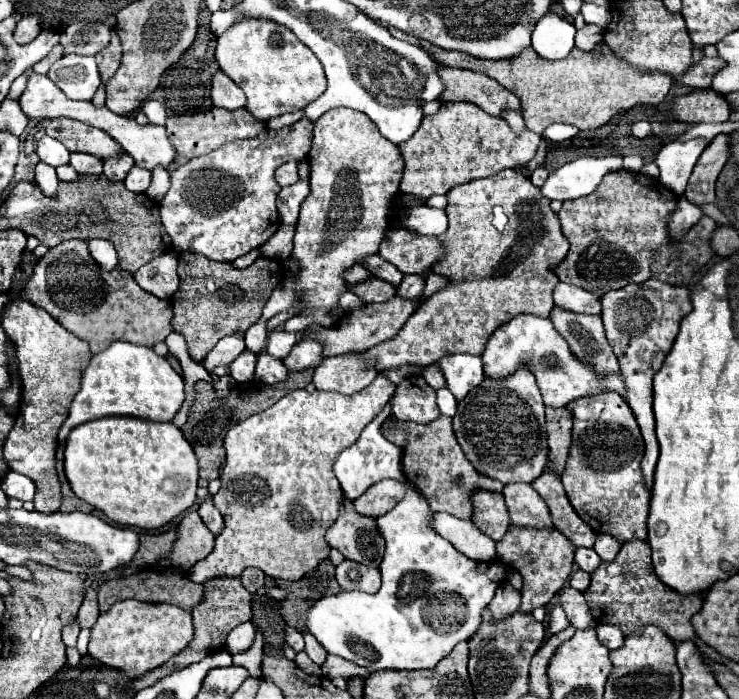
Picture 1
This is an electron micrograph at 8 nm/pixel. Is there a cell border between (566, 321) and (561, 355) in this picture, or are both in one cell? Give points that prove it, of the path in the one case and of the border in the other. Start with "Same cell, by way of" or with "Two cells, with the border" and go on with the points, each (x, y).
Two cells, with the border (550, 318), (556, 326), (557, 332), (569, 343), (572, 353), (578, 359), (593, 366), (599, 374), (620, 373)

